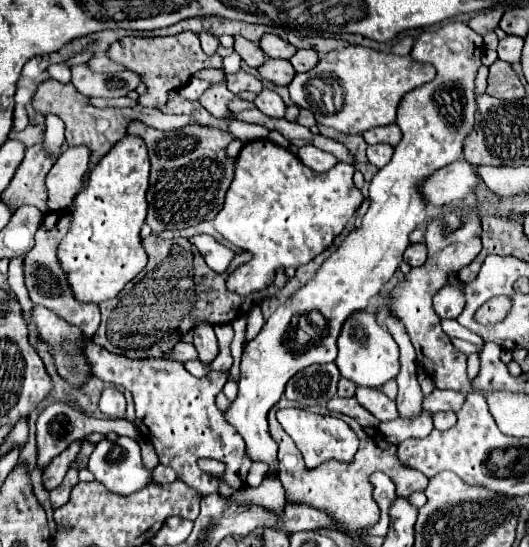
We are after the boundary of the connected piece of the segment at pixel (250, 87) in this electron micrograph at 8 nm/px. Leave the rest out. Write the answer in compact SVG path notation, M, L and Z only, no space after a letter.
M238 70L236 74L226 76L226 82L228 82L228 90L234 94L240 94L240 92L258 94L258 90L262 88L262 82L258 78L254 78L252 74L246 74L244 70Z

